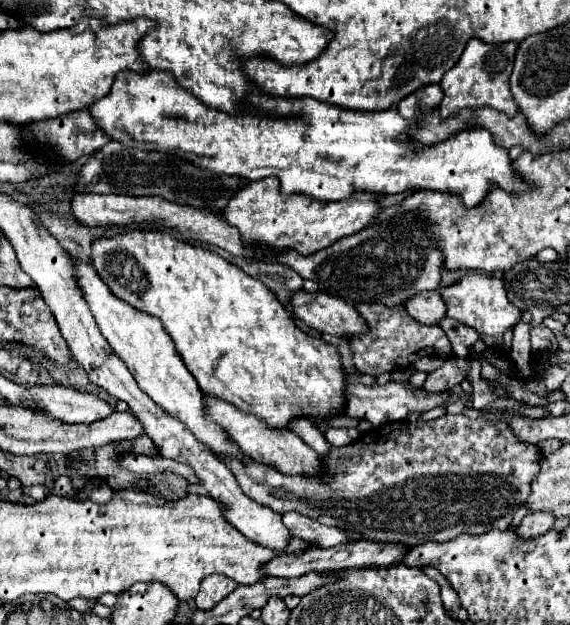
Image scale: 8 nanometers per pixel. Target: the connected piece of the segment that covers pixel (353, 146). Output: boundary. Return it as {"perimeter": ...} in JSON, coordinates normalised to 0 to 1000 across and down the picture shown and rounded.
{"perimeter":[[[265,112],[258,118],[212,115],[202,125],[195,147],[167,163],[156,179],[167,186],[177,208],[184,208],[198,224],[212,230],[237,230],[254,240],[282,240],[293,246],[311,246],[353,266],[374,272],[377,278],[416,278],[437,288],[458,288],[468,282],[486,282],[496,310],[539,310],[560,320],[602,320],[623,307],[661,307],[661,310],[700,310],[714,304],[788,304],[805,307],[816,330],[837,330],[858,307],[858,294],[875,294],[893,307],[918,307],[925,298],[907,278],[900,278],[896,253],[889,240],[861,227],[861,214],[851,205],[826,205],[798,214],[795,221],[770,227],[767,234],[742,237],[735,246],[718,237],[714,208],[721,192],[704,189],[696,176],[668,179],[633,179],[591,173],[588,166],[570,166],[549,157],[479,157],[472,150],[444,150],[433,157],[440,166],[458,170],[465,179],[486,179],[493,189],[454,189],[444,182],[402,186],[388,176],[363,173],[339,147],[318,141],[300,115]]]}

